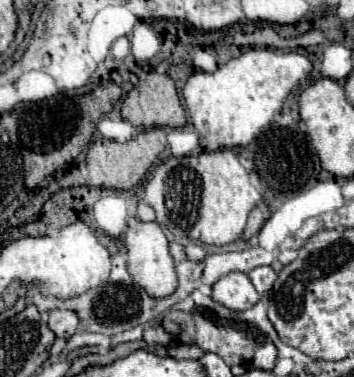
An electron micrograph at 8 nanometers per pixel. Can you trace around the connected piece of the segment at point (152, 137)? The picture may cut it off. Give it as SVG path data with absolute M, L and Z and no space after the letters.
M162 128L140 130L132 140L124 144L98 136L94 138L94 142L86 152L86 168L90 176L88 182L92 182L92 186L104 186L104 188L122 188L122 190L134 188L144 178L144 174L158 158L158 154L164 150L164 146L166 146L166 134Z

